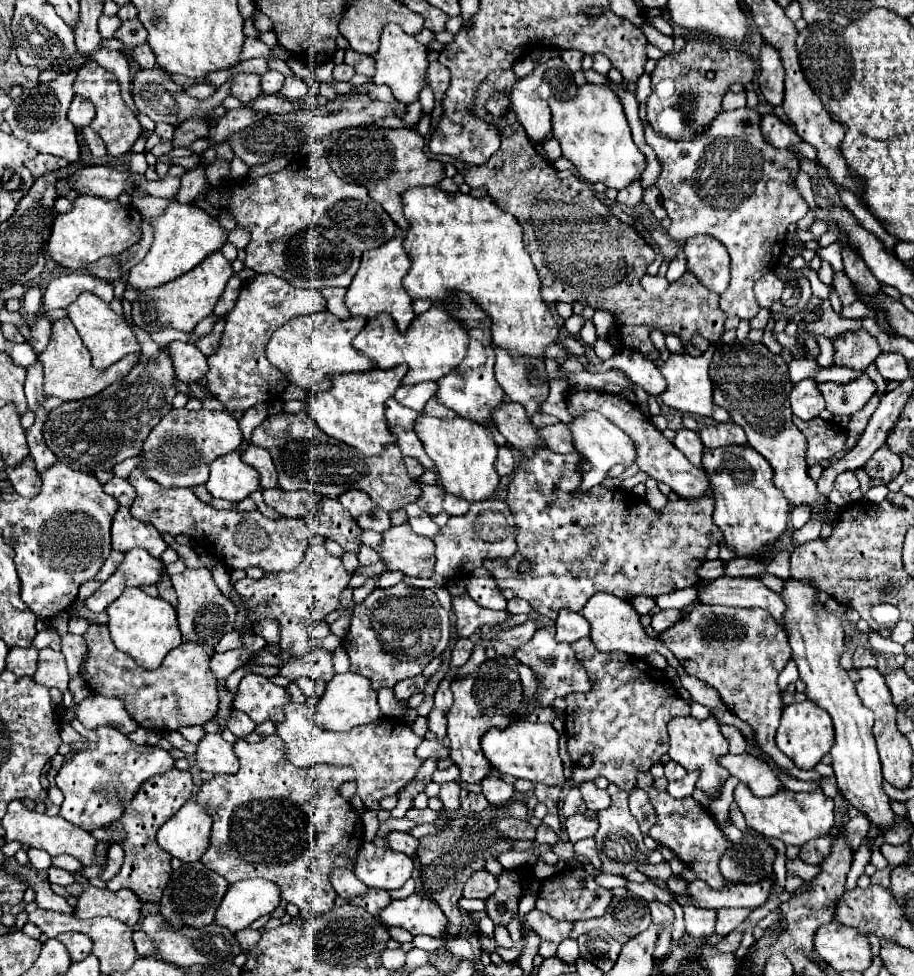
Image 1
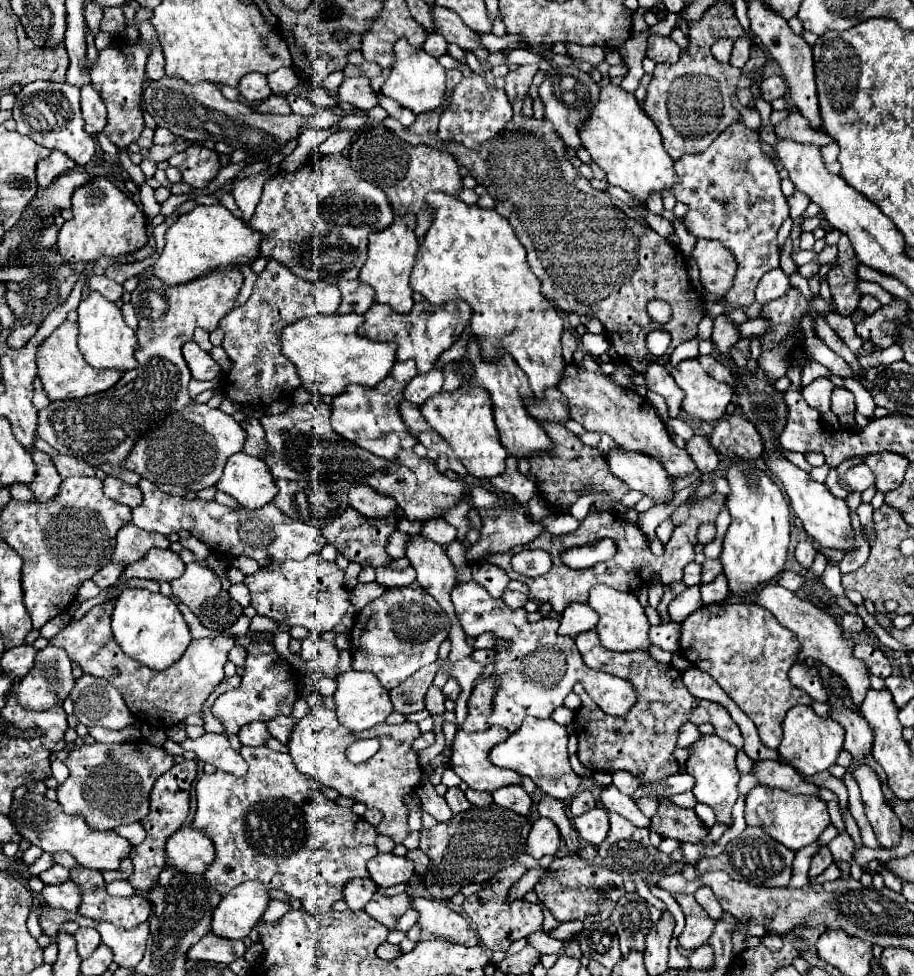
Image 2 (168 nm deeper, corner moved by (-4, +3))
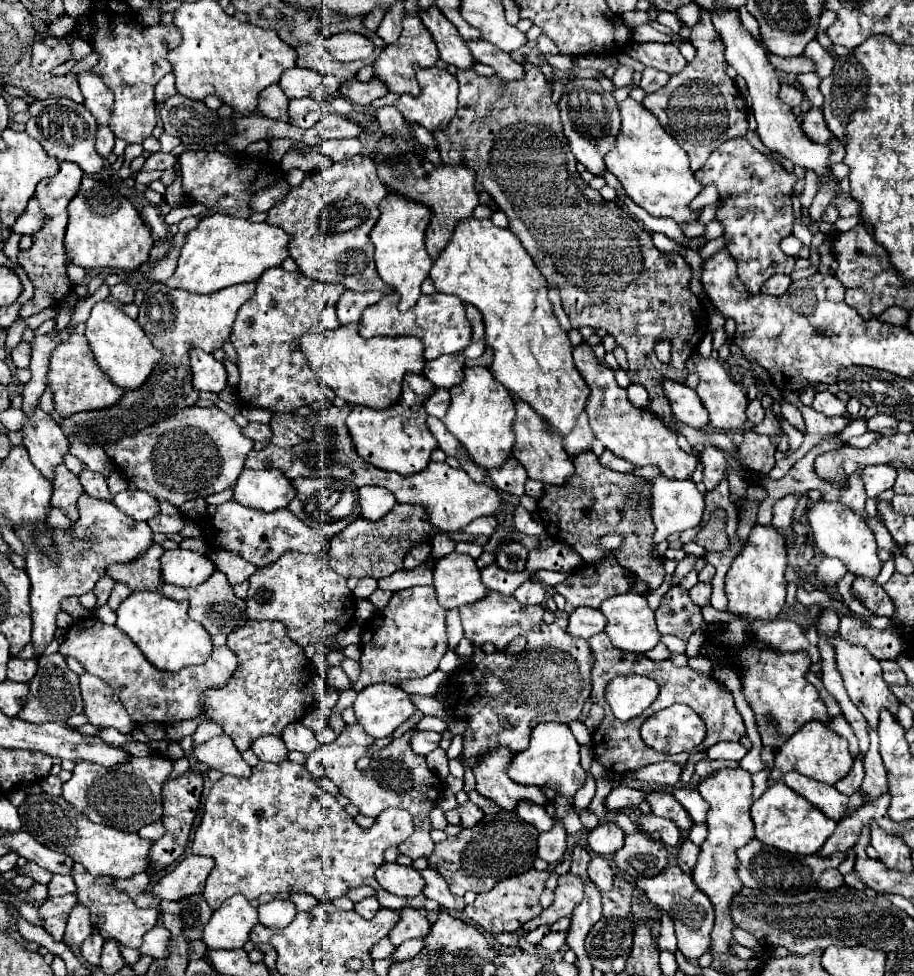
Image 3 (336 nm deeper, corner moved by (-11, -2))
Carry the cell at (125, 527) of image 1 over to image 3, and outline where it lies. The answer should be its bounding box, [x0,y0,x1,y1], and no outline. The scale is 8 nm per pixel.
[106,544,164,590]

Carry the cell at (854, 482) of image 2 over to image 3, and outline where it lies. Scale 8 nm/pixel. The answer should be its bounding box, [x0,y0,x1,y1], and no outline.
[860,464,896,498]

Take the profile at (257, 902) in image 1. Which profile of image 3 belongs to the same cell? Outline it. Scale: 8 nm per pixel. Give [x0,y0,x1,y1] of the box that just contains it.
[202,894,258,950]

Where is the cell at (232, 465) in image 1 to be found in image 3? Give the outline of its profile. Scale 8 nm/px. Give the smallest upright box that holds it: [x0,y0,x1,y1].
[234,468,296,512]

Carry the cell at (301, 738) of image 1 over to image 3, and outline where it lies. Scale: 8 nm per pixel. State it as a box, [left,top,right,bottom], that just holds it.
[306,724,442,860]

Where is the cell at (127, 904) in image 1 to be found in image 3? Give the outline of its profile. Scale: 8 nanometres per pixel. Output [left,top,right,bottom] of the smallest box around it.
[70,864,160,948]

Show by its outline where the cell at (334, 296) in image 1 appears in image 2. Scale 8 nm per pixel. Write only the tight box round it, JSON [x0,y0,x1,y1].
[337,281,373,315]

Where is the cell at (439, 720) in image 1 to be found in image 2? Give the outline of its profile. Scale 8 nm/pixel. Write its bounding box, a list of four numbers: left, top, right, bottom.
[425,685,445,715]

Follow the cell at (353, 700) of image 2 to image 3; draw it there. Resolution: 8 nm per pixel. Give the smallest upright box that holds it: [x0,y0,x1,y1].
[354,682,416,738]

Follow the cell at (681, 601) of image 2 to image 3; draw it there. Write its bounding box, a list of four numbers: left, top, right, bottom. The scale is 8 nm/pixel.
[690,582,712,606]

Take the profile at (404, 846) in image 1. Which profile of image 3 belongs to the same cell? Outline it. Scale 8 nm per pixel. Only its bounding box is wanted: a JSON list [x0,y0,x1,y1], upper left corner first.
[420,868,462,910]

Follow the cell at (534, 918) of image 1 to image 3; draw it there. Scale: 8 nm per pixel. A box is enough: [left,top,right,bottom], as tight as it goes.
[464,868,550,934]

